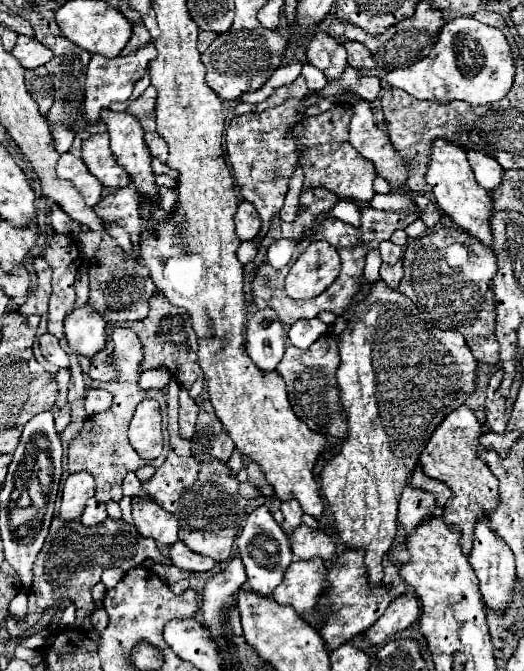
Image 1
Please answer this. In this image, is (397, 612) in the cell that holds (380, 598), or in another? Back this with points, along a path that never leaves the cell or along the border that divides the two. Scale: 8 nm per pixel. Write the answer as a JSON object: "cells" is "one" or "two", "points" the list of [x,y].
{"cells":"two","points":[[364,633],[365,630],[368,630],[379,620],[393,600],[407,593]]}

